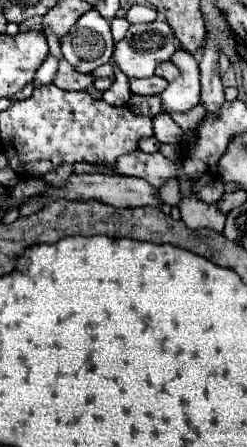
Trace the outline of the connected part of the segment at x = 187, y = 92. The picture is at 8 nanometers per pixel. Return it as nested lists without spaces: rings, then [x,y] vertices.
[[[179,48],[171,56],[171,62],[177,64],[181,76],[173,80],[161,94],[163,108],[169,114],[187,112],[199,102],[199,62],[195,60],[193,54],[185,52],[183,48]]]

